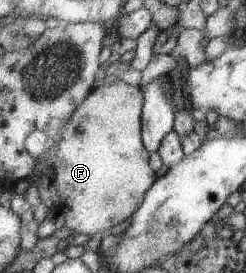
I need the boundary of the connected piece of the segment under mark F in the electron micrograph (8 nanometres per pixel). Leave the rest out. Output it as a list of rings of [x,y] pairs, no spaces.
[[[122,81],[97,86],[91,95],[78,108],[67,124],[66,138],[63,149],[52,162],[54,185],[60,196],[60,209],[65,218],[66,226],[80,234],[93,236],[104,234],[105,230],[119,226],[129,220],[139,210],[146,199],[147,192],[154,187],[158,177],[150,164],[150,150],[142,140],[142,111],[145,105],[141,87],[129,86]]]

